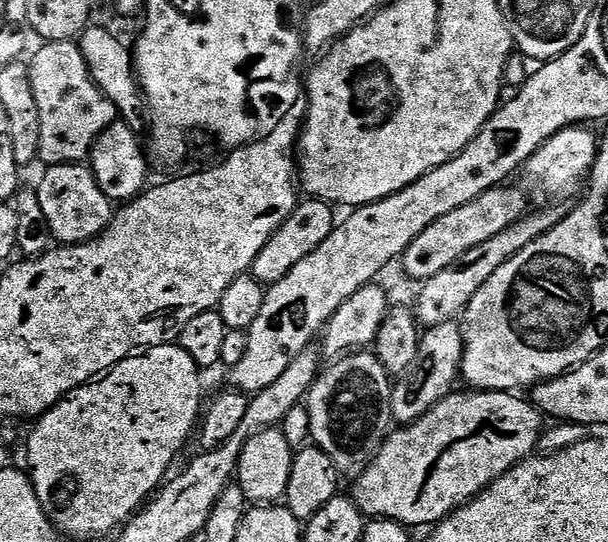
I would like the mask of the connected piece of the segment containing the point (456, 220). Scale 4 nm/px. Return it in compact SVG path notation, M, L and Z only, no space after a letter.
M498 186L479 194L475 202L467 202L467 206L459 206L459 210L451 210L451 214L443 214L419 238L407 246L403 263L405 272L416 282L424 282L435 278L439 270L447 270L451 262L459 262L467 250L475 250L475 246L480 246L482 242L487 242L487 238L495 238L507 226L511 226L515 221L522 219L526 215L525 196L517 188L510 186Z

